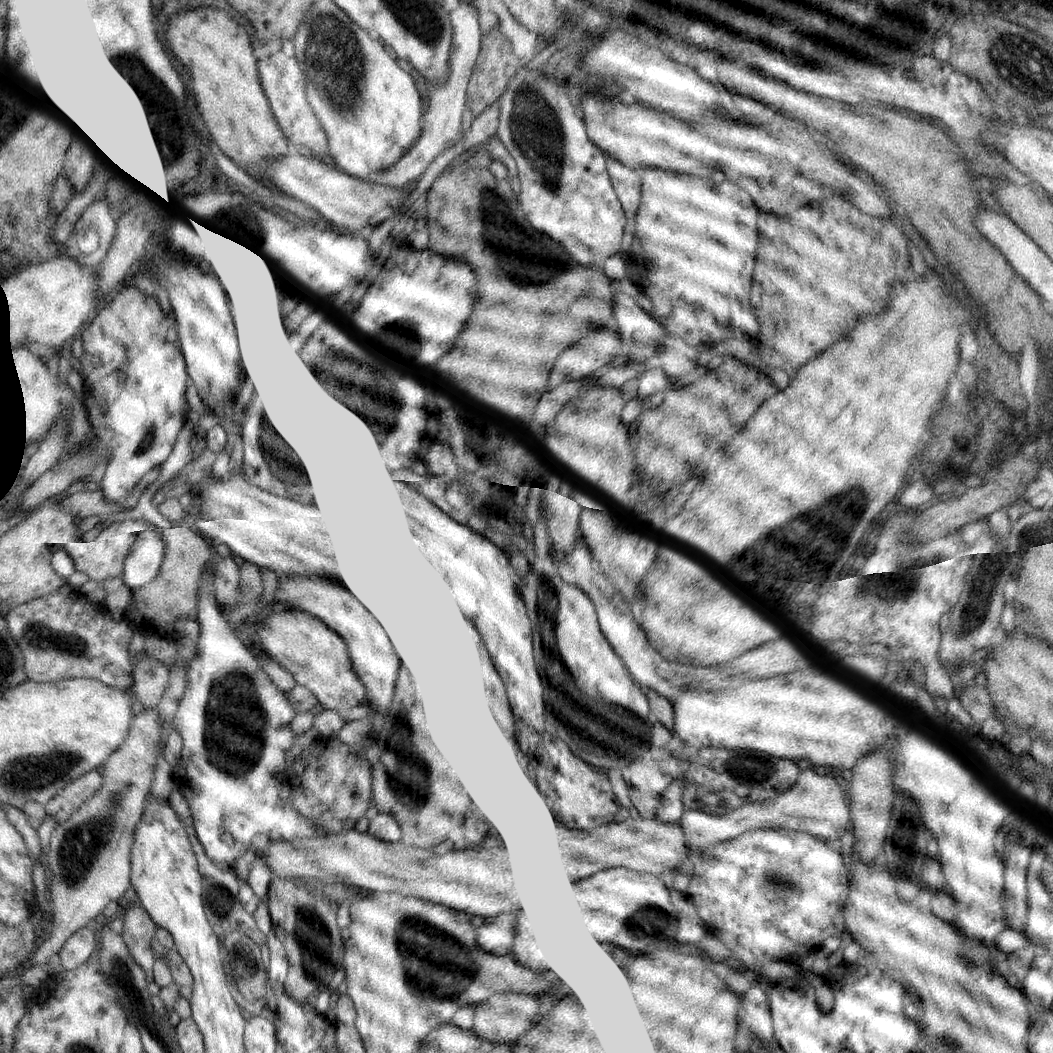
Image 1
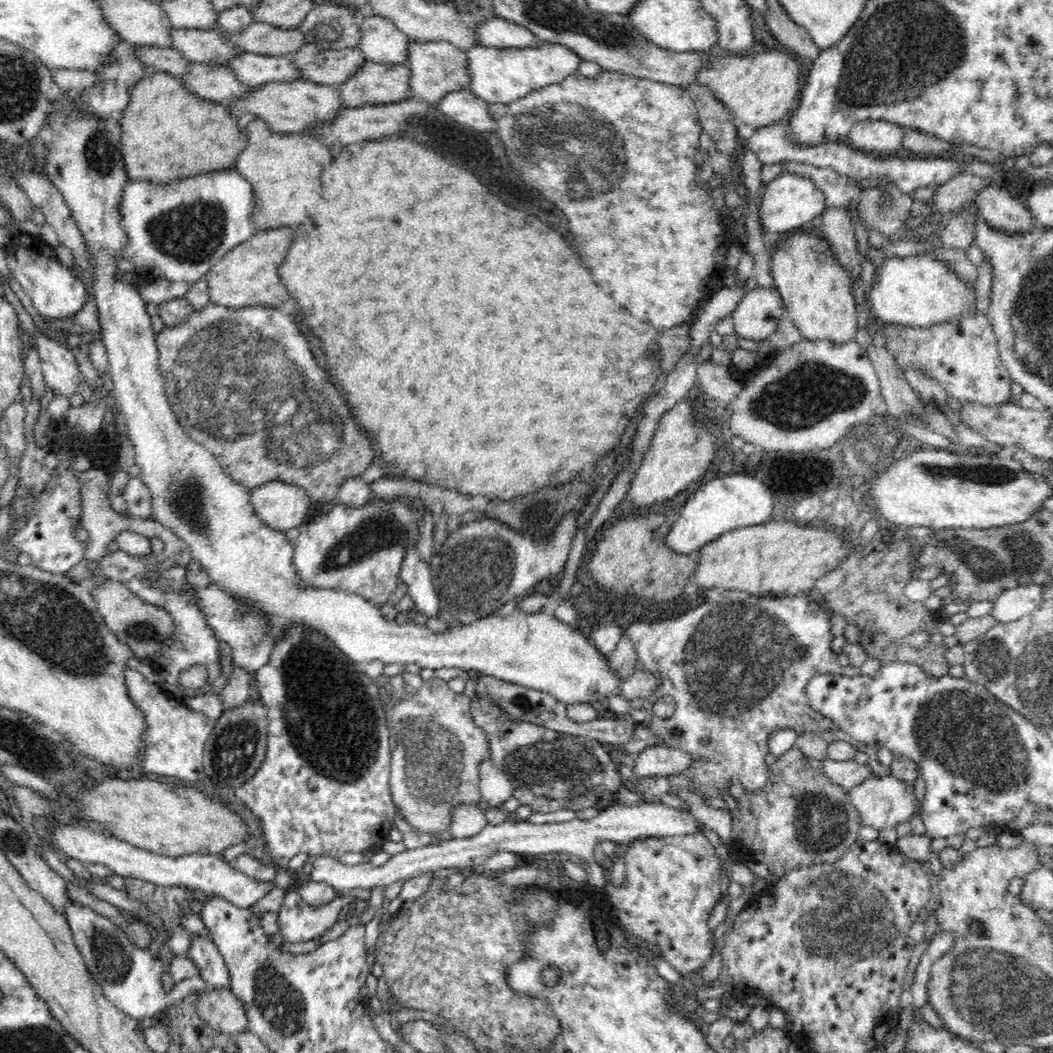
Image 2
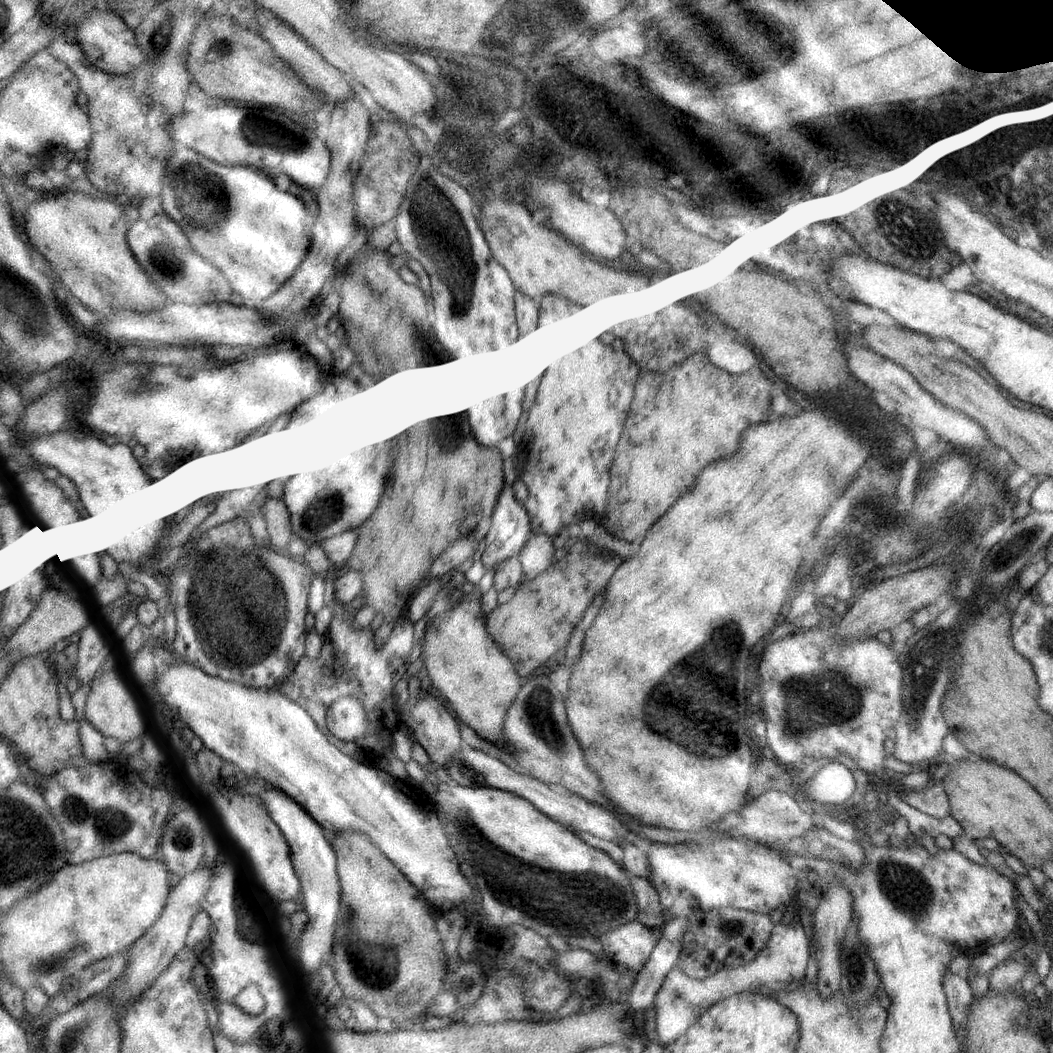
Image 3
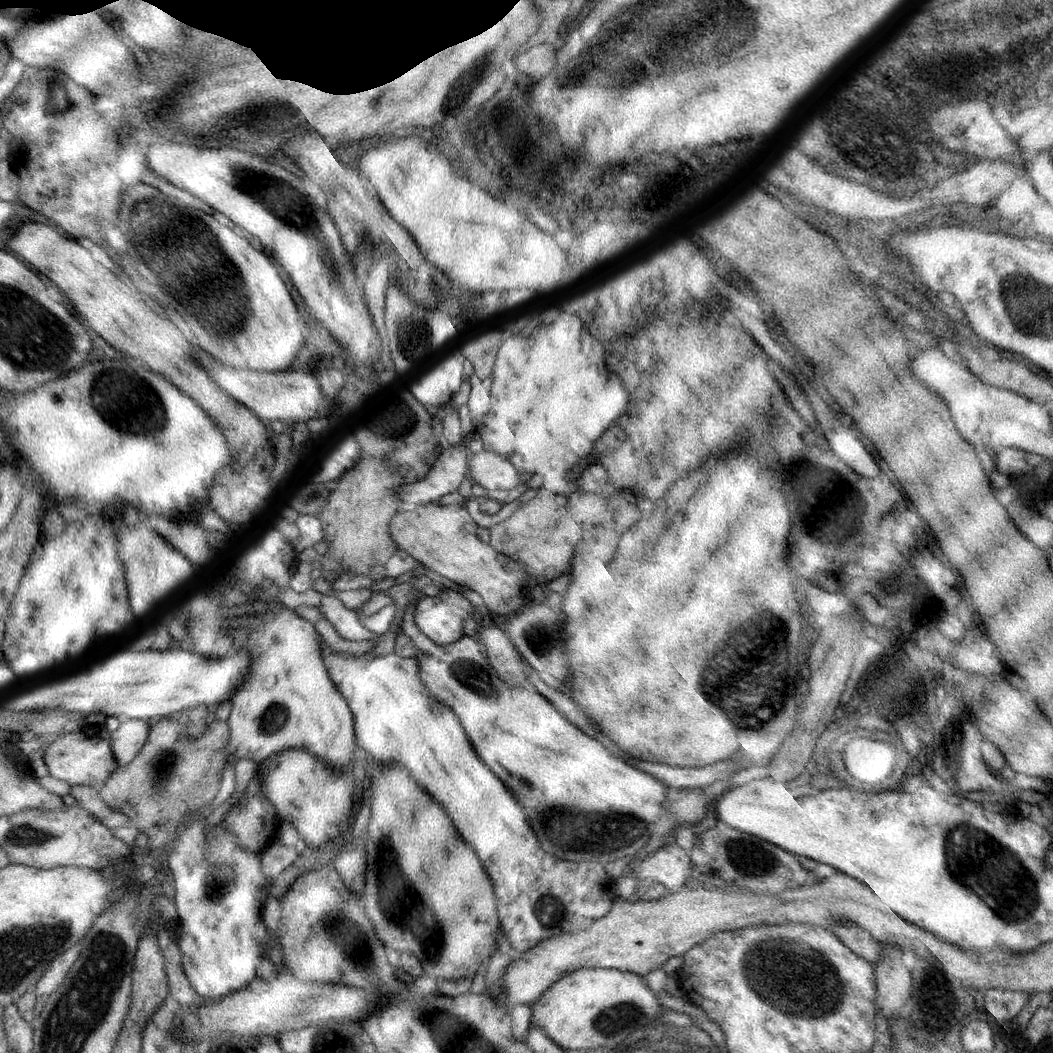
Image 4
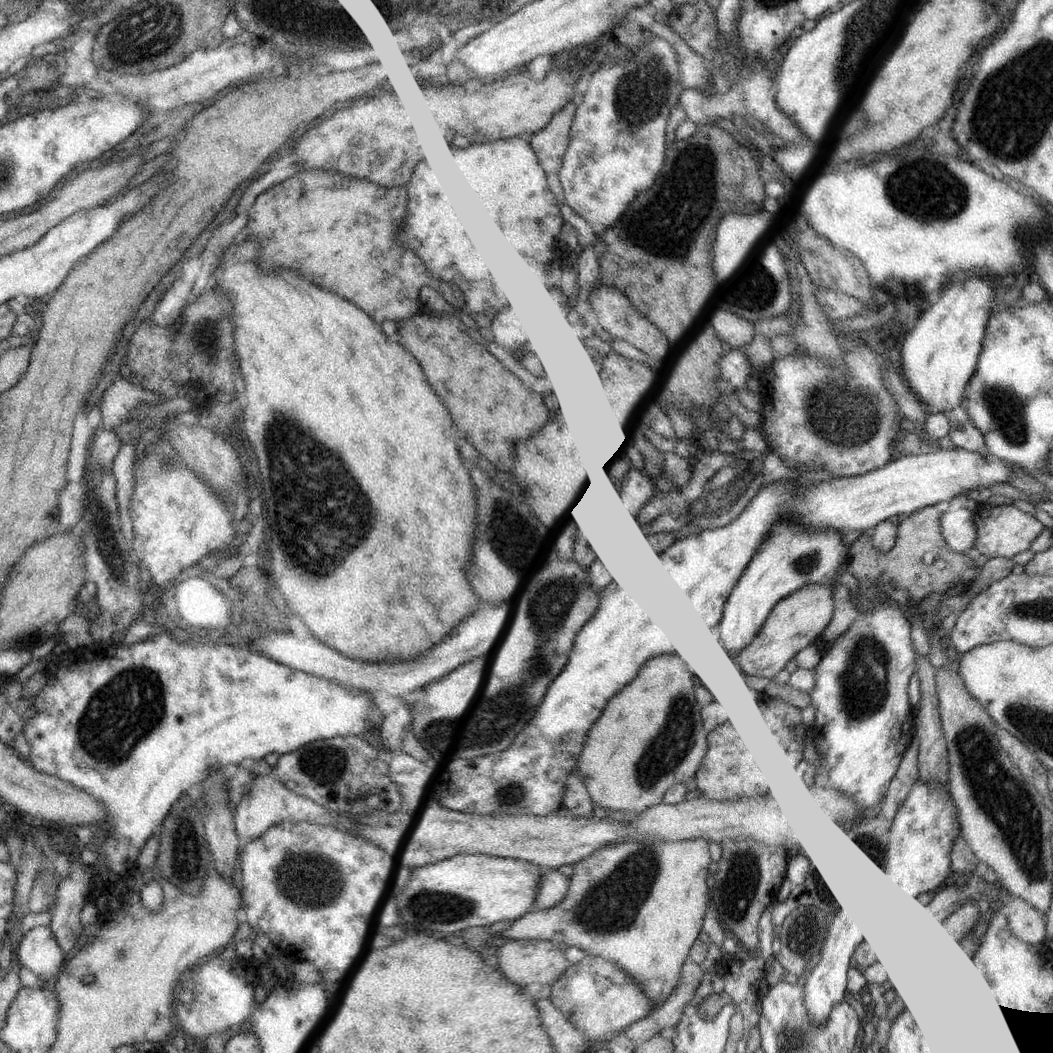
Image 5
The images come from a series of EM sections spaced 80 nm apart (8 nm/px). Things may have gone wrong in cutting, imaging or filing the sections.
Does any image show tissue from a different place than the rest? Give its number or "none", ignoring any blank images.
2

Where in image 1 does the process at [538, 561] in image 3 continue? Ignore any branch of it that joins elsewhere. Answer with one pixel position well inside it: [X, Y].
[679, 359]

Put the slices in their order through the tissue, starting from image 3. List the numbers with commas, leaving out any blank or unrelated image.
3, 1, 5, 4

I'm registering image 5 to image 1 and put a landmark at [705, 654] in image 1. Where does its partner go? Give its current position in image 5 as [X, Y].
[357, 649]

